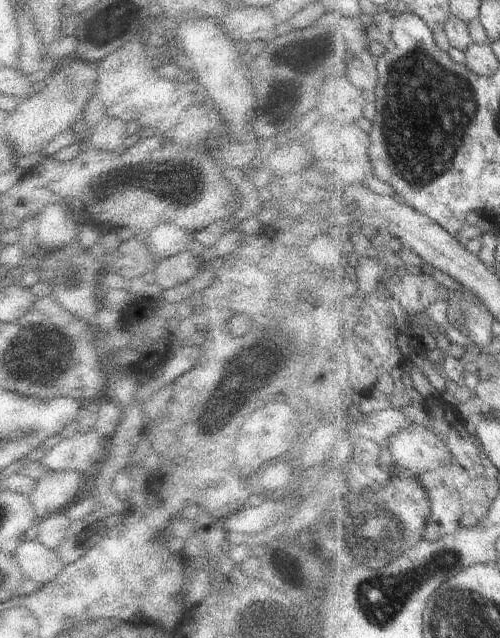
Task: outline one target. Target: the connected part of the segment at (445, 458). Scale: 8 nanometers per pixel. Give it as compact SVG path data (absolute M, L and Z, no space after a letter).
M413 424L399 430L399 436L395 436L395 444L391 444L391 452L399 462L395 471L414 476L453 464L451 448L425 424Z

